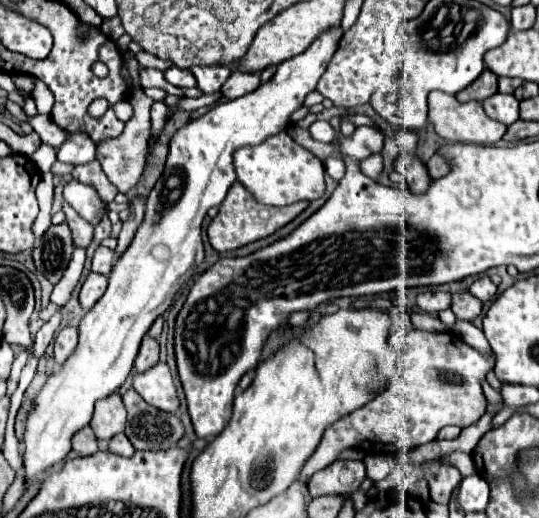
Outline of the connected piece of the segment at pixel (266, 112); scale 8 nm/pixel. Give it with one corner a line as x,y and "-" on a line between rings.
340,26
326,30
306,52
284,60
276,74
254,92
216,104
202,118
190,120
172,136
170,156
162,178
148,194
142,226
110,272
104,296
82,318
76,350
64,366
48,378
26,420
22,456
28,480
64,460
72,450
72,434
90,422
94,402
110,396
124,384
150,324
170,308
176,292
204,262
202,220
212,206
220,206
228,188
236,182
234,152
242,146
260,144
292,124
290,116
302,108
306,94
316,90
340,38

